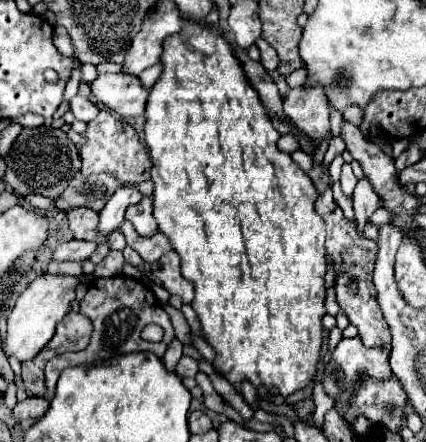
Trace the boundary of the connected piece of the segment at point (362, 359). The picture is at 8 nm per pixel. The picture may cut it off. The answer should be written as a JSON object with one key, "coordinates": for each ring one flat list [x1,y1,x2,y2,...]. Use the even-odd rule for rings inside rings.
{"coordinates":[[343,337,331,355,331,363,339,369,337,379,343,389,355,385,363,375,375,379,391,377,389,353,383,347,365,347,359,337]]}

